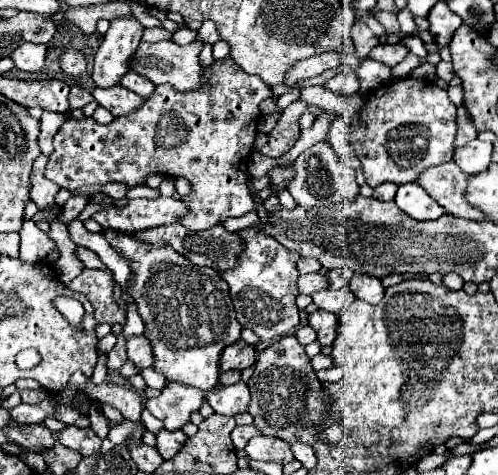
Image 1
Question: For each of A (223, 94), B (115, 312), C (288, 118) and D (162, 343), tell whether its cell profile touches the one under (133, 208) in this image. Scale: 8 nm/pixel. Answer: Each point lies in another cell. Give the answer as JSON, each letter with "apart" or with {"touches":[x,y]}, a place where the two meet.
{"A":{"touches":[188,209]},"B":"apart","C":"apart","D":{"touches":[119,230]}}

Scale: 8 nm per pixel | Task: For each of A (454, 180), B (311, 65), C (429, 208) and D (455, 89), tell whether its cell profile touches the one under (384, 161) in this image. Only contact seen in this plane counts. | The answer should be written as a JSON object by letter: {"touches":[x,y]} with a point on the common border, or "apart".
{"A":{"touches":[432,166]},"B":"apart","C":{"touches":[407,182]},"D":{"touches":[449,98]}}

